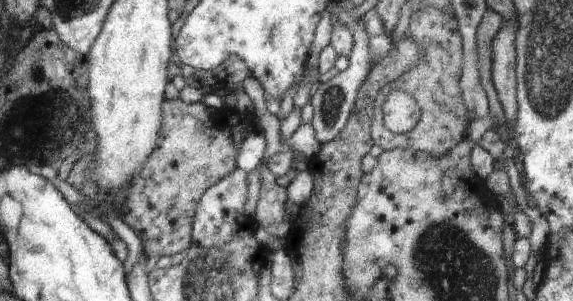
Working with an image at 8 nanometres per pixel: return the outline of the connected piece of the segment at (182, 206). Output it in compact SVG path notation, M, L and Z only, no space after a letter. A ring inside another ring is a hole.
M164 99L162 103L162 126L158 132L156 148L150 154L148 162L140 170L130 184L126 184L120 190L104 191L94 182L94 155L91 153L86 158L81 158L70 170L67 182L72 184L90 202L104 206L111 205L114 213L132 227L132 230L141 237L141 246L145 258L150 256L171 256L177 252L184 253L190 246L192 234L192 218L196 212L201 196L207 188L228 176L236 169L236 156L241 144L246 138L246 132L254 129L250 115L242 115L240 111L224 106L221 109L207 107L202 101L197 103L185 103L181 99Z

